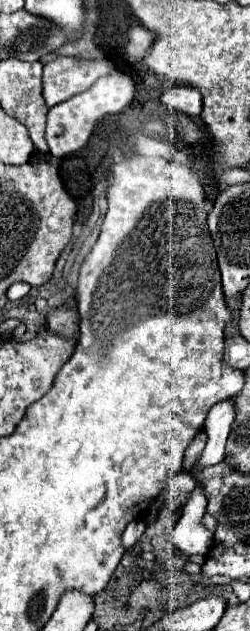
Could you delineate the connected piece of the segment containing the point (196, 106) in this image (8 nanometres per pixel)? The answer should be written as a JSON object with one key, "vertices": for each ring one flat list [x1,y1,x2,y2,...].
{"vertices":[[174,85,174,87,168,87,164,93,162,93,162,101,180,111,180,113,186,113,186,115,200,115,202,111,202,95,198,89,194,87,188,87,188,85]]}

